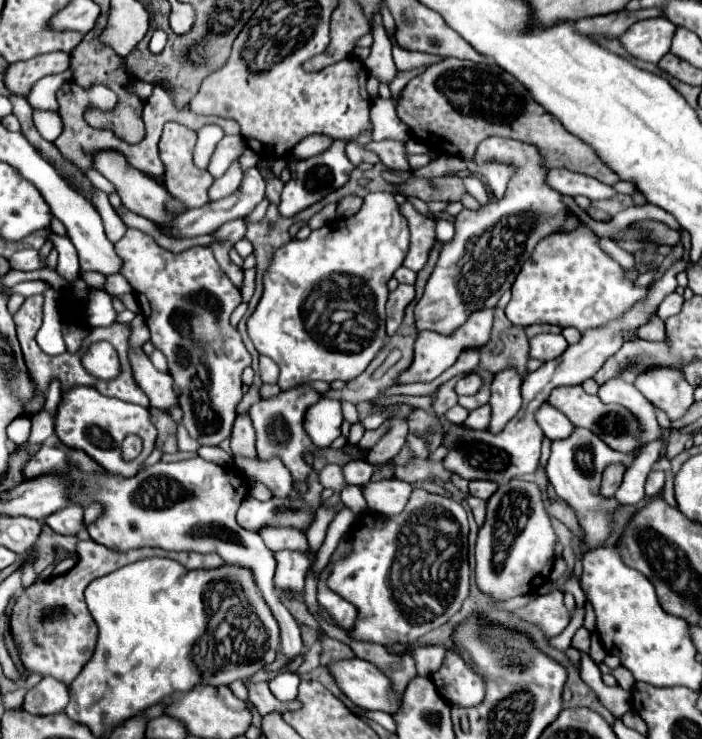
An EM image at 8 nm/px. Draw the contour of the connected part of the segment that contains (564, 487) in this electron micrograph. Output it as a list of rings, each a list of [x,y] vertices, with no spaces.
[[[574,428],[574,436],[568,436],[566,440],[552,440],[552,454],[546,464],[546,474],[550,478],[550,484],[554,486],[558,498],[568,502],[578,514],[578,520],[586,532],[586,548],[594,550],[598,548],[606,536],[612,530],[610,524],[610,510],[618,508],[620,504],[614,500],[606,500],[600,496],[600,478],[606,466],[624,462],[622,452],[614,452],[604,440],[594,436],[588,428]]]

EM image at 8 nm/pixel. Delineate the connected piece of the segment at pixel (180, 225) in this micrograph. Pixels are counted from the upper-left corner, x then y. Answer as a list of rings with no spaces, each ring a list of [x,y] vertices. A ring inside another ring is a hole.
[[[250,168],[244,172],[242,184],[238,188],[238,192],[234,192],[234,196],[226,196],[222,200],[216,202],[208,202],[202,208],[194,208],[194,210],[186,210],[182,212],[174,224],[172,224],[172,234],[178,238],[190,238],[190,236],[200,236],[200,234],[212,234],[214,230],[218,230],[224,222],[236,220],[236,218],[246,218],[260,202],[264,200],[264,178],[260,176],[260,172],[256,168]]]

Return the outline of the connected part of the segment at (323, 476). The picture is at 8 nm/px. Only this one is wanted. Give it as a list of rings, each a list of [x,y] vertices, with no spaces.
[[[328,464],[328,466],[324,466],[324,468],[318,472],[318,480],[320,480],[320,484],[326,484],[328,488],[334,490],[334,496],[332,496],[326,504],[334,504],[334,502],[338,502],[338,500],[340,500],[340,498],[338,498],[338,492],[346,486],[346,482],[344,482],[344,478],[342,478],[342,470],[340,470],[340,466],[336,466],[336,464]]]

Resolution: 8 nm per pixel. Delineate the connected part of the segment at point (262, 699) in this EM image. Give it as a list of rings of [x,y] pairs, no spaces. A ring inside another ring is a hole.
[[[246,678],[244,684],[246,684],[246,688],[248,688],[248,698],[250,698],[250,702],[254,704],[254,708],[256,708],[262,716],[268,714],[268,712],[272,712],[272,710],[286,712],[286,710],[296,710],[296,708],[300,708],[300,704],[298,704],[296,700],[292,700],[292,702],[278,702],[278,700],[272,696],[272,692],[270,692],[268,682],[254,682],[252,678]]]

